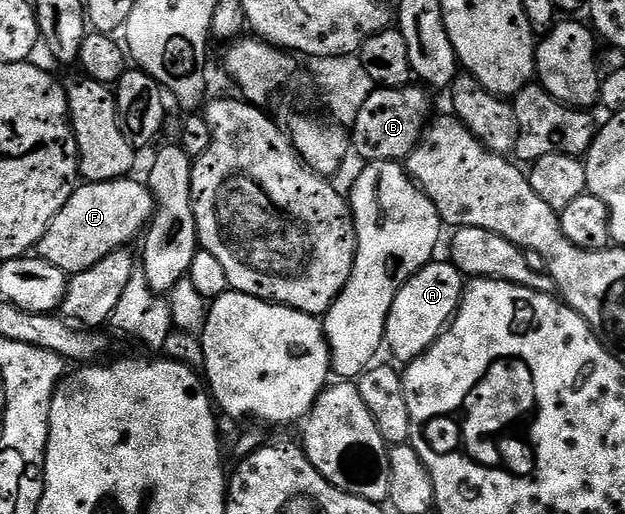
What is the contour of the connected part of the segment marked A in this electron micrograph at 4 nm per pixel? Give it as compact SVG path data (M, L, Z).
M432 261L409 277L393 297L384 327L385 347L391 350L390 358L400 359L395 361L406 365L424 355L443 334L447 324L455 318L455 310L463 299L464 286L465 276L451 262Z

